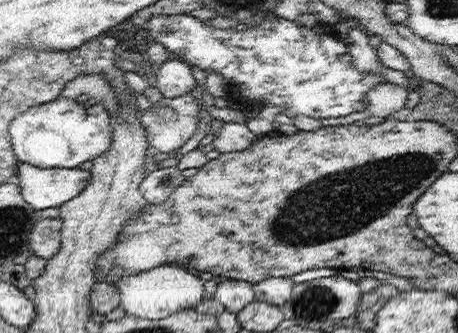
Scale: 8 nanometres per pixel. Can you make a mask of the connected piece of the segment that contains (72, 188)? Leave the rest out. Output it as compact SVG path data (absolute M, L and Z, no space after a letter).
M21 162L17 167L23 198L36 210L60 207L88 185L90 170L80 168L40 169Z

